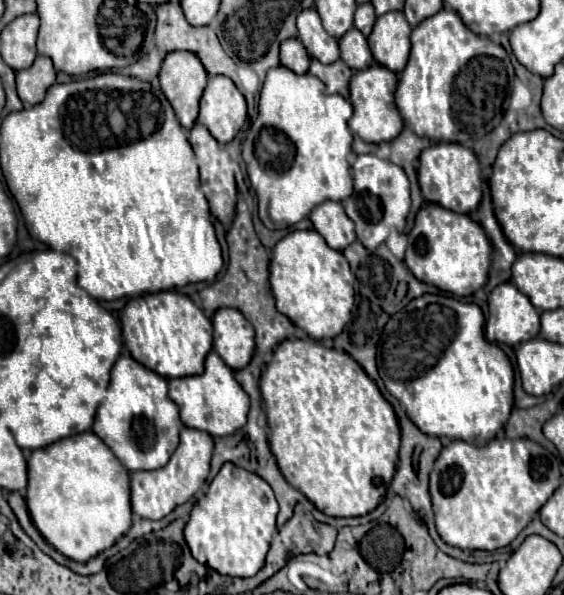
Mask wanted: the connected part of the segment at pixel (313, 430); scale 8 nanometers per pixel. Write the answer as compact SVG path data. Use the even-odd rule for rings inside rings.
M284 339L274 349L272 361L266 365L266 371L262 373L260 393L262 393L264 407L266 407L266 417L268 417L270 449L274 453L276 461L278 461L278 467L280 467L282 475L286 477L286 481L292 487L302 491L316 505L318 511L322 511L322 513L326 513L330 517L360 517L360 515L366 515L366 513L370 513L372 509L378 507L378 503L382 501L386 489L390 487L390 481L392 481L392 475L394 475L394 469L396 469L398 449L400 449L400 427L398 427L396 413L394 413L392 405L384 399L384 395L380 393L376 383L366 375L366 371L350 355L346 355L346 351L328 349L328 347L320 345L320 343L314 343L312 339Z

